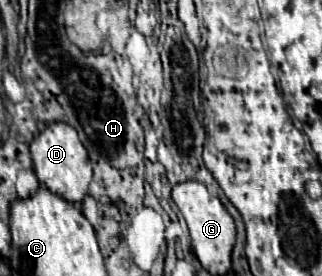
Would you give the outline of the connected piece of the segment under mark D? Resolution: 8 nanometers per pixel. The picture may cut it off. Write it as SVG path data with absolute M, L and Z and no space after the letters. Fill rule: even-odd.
M65 122L47 124L45 130L39 132L31 142L31 156L33 156L33 170L39 182L45 184L55 194L61 194L69 202L81 202L83 196L89 192L91 162L73 126Z

